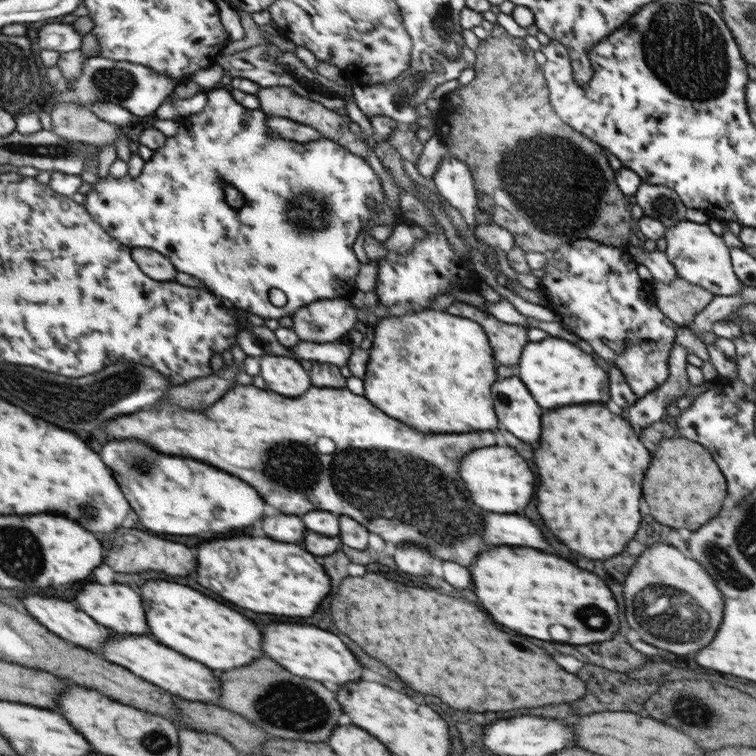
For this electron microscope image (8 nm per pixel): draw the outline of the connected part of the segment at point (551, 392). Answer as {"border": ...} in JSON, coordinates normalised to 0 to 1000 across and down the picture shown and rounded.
{"border":[[[724,444],[710,452],[698,451],[688,468],[688,476],[681,484],[689,500],[694,500],[694,511],[705,516],[705,526],[716,532],[716,540],[737,540],[747,534],[774,534],[774,532],[806,532],[806,495],[790,484],[790,474],[784,468],[774,468],[765,452]]]}

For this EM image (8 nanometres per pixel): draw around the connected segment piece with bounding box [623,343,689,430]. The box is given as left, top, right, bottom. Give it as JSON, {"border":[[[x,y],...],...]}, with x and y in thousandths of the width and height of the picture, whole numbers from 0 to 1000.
{"border":[[[892,455],[885,468],[885,495],[880,505],[874,505],[869,515],[843,526],[843,532],[827,540],[824,553],[837,563],[837,569],[848,569],[869,556],[876,556],[882,548],[882,537],[911,516],[909,468],[911,464],[906,462],[906,456]]]}

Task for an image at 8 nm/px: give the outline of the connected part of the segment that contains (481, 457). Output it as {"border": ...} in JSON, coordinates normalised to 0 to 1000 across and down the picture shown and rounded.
{"border":[[[647,590],[623,595],[615,606],[610,606],[610,638],[615,638],[615,648],[620,648],[620,661],[644,677],[657,680],[676,680],[681,675],[689,675],[697,669],[697,661],[702,661],[708,632],[692,606],[671,590]]]}

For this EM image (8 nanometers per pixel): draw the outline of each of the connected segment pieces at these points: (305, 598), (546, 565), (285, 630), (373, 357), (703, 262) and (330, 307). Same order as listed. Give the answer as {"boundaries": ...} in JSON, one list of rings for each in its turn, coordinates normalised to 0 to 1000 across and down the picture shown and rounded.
{"boundaries":[[[[308,709],[261,720],[258,765],[261,772],[311,802],[364,815],[411,815],[435,783],[435,767],[409,730],[356,712]]],[[[657,722],[631,733],[620,749],[626,783],[636,804],[660,825],[710,847],[726,847],[726,828],[742,825],[753,839],[753,852],[779,852],[806,847],[813,836],[816,802],[803,775],[774,754],[702,725]]],[[[353,825],[345,836],[345,860],[351,860],[348,868],[361,870],[369,881],[377,881],[385,892],[393,892],[398,897],[414,897],[419,902],[430,902],[435,913],[443,913],[448,905],[472,899],[478,892],[478,878],[464,868],[464,862],[454,854],[454,849],[419,831],[419,828],[401,828],[401,825]]],[[[582,407],[544,413],[536,418],[504,421],[496,431],[493,455],[488,460],[488,489],[483,489],[480,524],[504,537],[515,553],[536,558],[557,574],[610,574],[626,569],[652,569],[655,548],[649,537],[649,505],[655,505],[652,471],[639,434],[624,422],[594,418]]],[[[903,290],[878,307],[882,344],[890,351],[896,366],[926,378],[948,392],[974,392],[980,388],[981,373],[970,362],[964,347],[964,328],[954,320],[951,312],[940,310],[935,296],[922,296]]],[[[434,396],[399,405],[386,415],[385,423],[385,435],[397,451],[425,455],[463,444],[471,418],[458,396]]]]}

